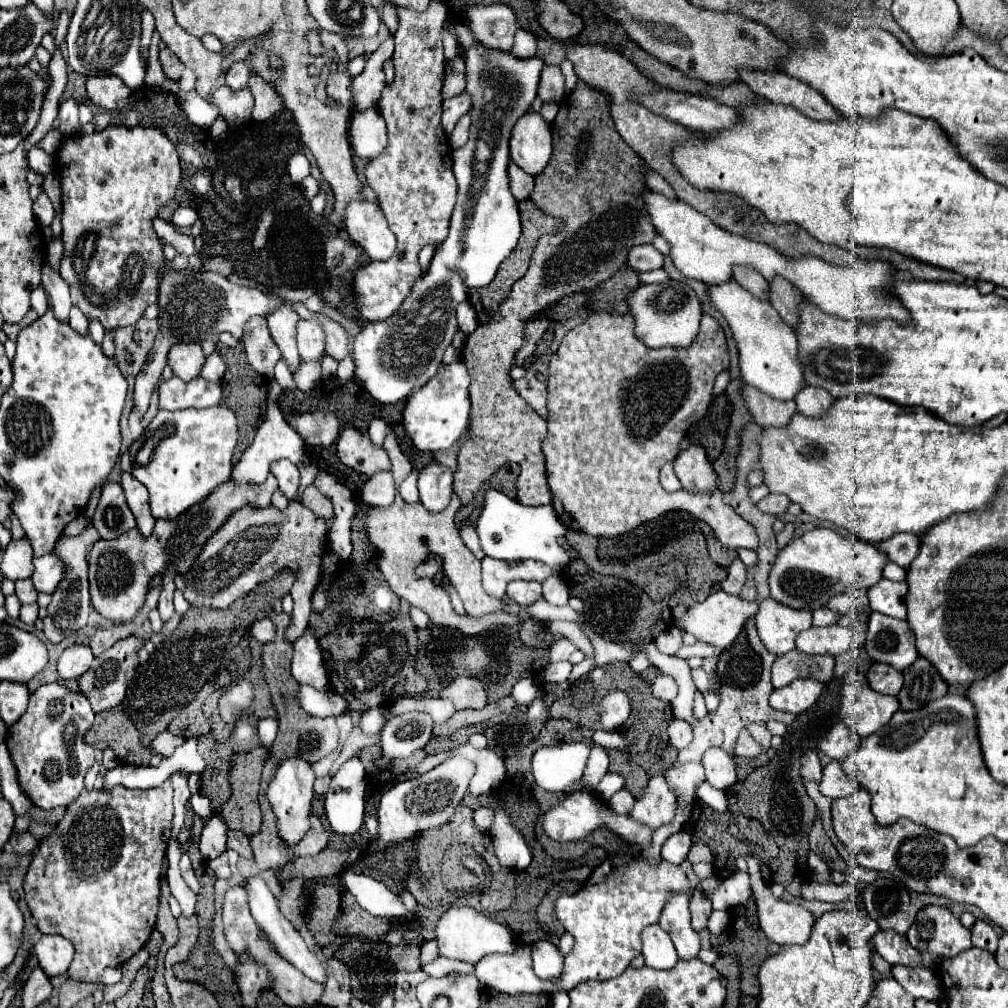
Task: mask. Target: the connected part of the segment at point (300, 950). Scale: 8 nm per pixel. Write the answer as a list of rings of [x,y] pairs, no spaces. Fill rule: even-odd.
[[[251,877],[247,883],[247,891],[249,891],[249,909],[251,909],[251,915],[255,917],[257,925],[265,931],[269,943],[275,947],[275,951],[287,959],[291,965],[295,965],[301,973],[305,973],[309,979],[317,981],[317,983],[325,983],[325,969],[321,967],[321,963],[317,961],[317,957],[307,949],[303,937],[297,933],[297,929],[285,919],[285,915],[281,915],[281,909],[277,907],[277,899],[271,895],[271,891],[267,889],[265,881],[259,879],[259,877]]]

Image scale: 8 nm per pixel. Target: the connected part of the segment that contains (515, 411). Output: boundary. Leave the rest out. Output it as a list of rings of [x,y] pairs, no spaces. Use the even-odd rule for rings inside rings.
[[[581,79],[575,91],[561,103],[551,123],[553,157],[545,171],[537,175],[531,199],[543,213],[561,217],[567,227],[563,233],[539,237],[529,271],[513,285],[501,311],[497,311],[485,329],[475,329],[461,351],[461,359],[471,375],[471,433],[469,443],[459,449],[453,489],[463,505],[471,505],[473,491],[479,491],[499,467],[511,461],[521,465],[516,483],[517,501],[521,505],[549,505],[553,501],[541,449],[547,421],[513,391],[509,379],[513,355],[523,343],[523,327],[559,297],[593,289],[609,279],[609,275],[615,275],[625,265],[629,247],[651,243],[657,237],[643,197],[649,191],[645,183],[647,165],[617,135],[609,105],[609,95],[601,95],[601,91],[581,83]],[[583,133],[589,137],[585,149],[577,143]]]

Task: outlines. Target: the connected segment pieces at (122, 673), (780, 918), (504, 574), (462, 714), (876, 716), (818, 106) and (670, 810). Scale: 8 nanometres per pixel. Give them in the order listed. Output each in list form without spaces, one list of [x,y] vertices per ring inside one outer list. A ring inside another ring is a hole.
[[[131,635],[129,639],[123,639],[121,643],[115,643],[109,651],[105,651],[105,655],[99,655],[93,659],[91,667],[77,679],[81,693],[91,701],[91,707],[95,713],[101,711],[109,711],[113,707],[117,707],[127,693],[127,685],[135,675],[135,669],[139,667],[137,661],[137,651],[143,647],[143,639]]]
[[[745,856],[744,859],[748,864],[751,887],[753,887],[753,895],[755,895],[755,901],[757,901],[759,927],[763,929],[763,933],[777,945],[803,945],[803,943],[807,943],[811,929],[815,925],[813,915],[809,915],[809,911],[801,905],[787,903],[783,899],[775,899],[771,889],[763,885],[763,878],[757,861],[751,856]]]
[[[493,557],[483,559],[483,587],[495,599],[505,597],[505,587],[513,579],[543,583],[547,577],[551,577],[551,569],[537,561],[499,561]]]
[[[511,696],[500,699],[497,703],[490,703],[479,710],[459,710],[444,724],[435,725],[433,728],[433,738],[456,739],[454,745],[459,746],[468,742],[471,735],[467,728],[471,725],[487,722],[490,718],[505,711],[511,711],[517,704],[513,703]]]
[[[853,665],[843,677],[841,719],[863,739],[877,733],[899,711],[899,703],[891,695],[881,695],[867,687],[865,674]]]
[[[741,71],[743,83],[747,83],[757,95],[771,103],[797,107],[805,117],[813,121],[839,121],[841,115],[831,103],[809,83],[795,79],[785,73],[763,73],[763,71]]]
[[[655,775],[649,779],[647,793],[637,799],[631,817],[649,829],[659,829],[663,825],[669,825],[675,817],[675,797],[667,787],[667,781],[663,775]]]

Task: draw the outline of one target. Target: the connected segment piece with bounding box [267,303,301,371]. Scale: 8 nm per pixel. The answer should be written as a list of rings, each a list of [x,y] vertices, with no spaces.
[[[287,303],[287,305],[279,307],[277,311],[273,311],[271,315],[267,315],[267,321],[269,321],[271,337],[277,343],[283,361],[287,363],[287,367],[291,371],[297,371],[301,365],[299,353],[297,353],[297,343],[295,343],[295,327],[299,321],[297,313]]]

